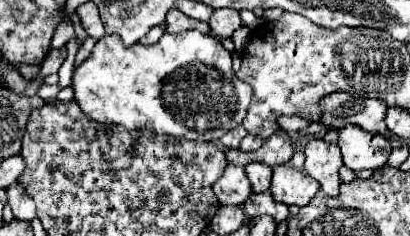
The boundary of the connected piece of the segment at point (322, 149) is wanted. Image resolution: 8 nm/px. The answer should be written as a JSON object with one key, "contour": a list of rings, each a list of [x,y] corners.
{"contour":[[[311,138],[305,148],[305,172],[315,178],[321,184],[321,190],[327,196],[337,196],[339,194],[339,168],[343,166],[341,162],[341,152],[337,144],[327,144],[321,138]]]}

